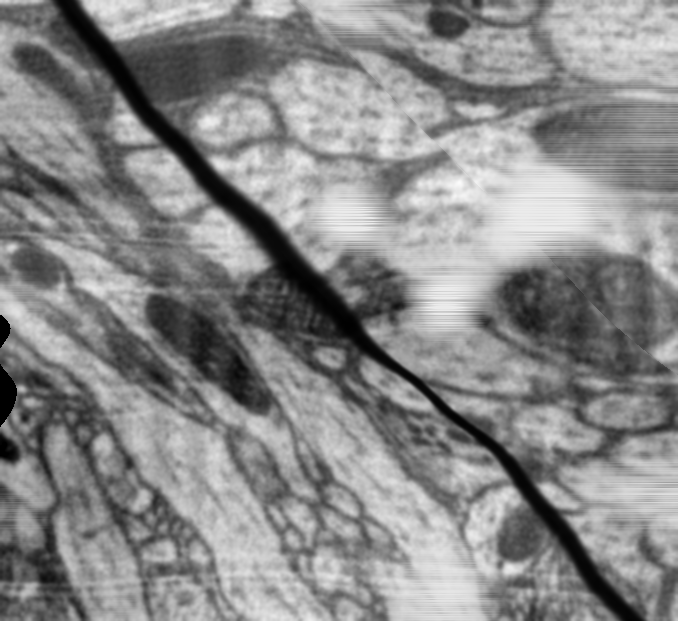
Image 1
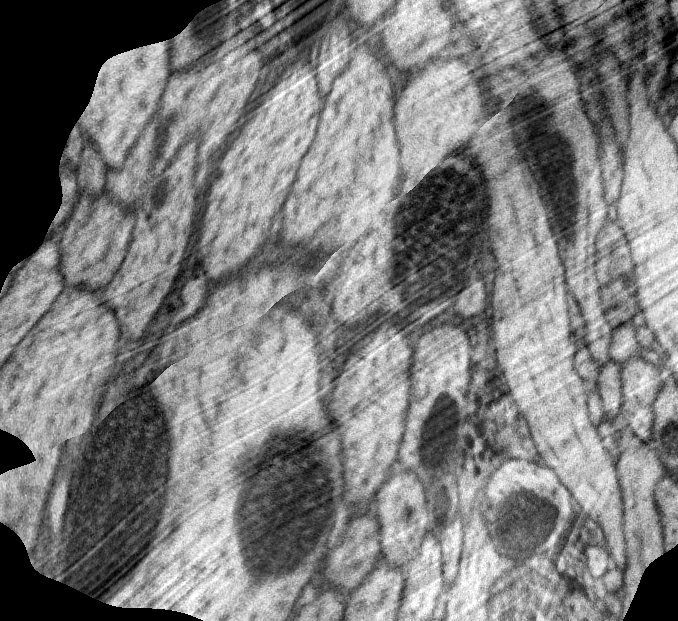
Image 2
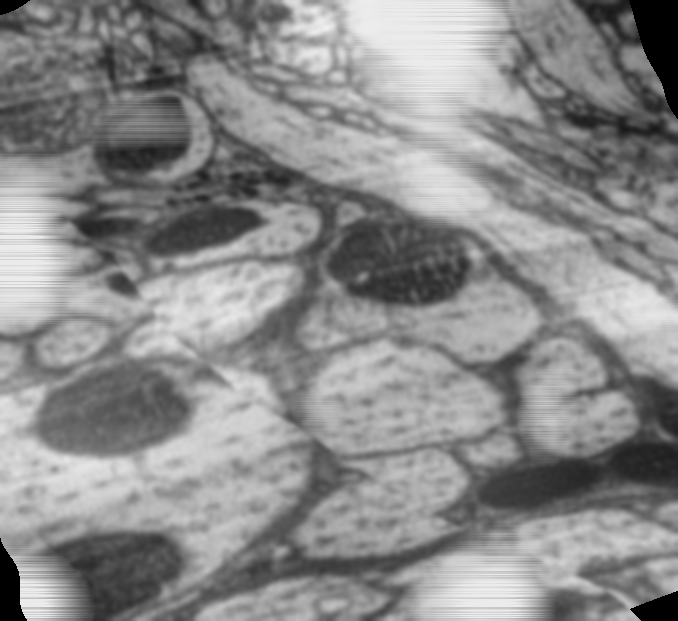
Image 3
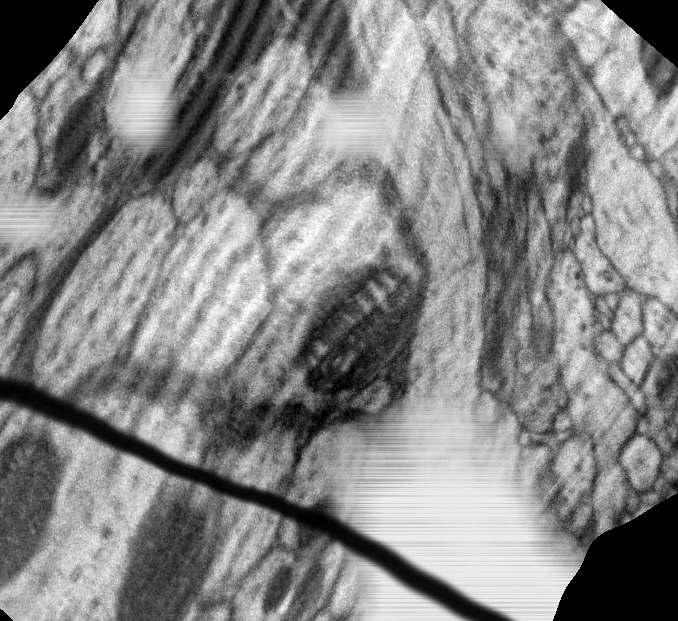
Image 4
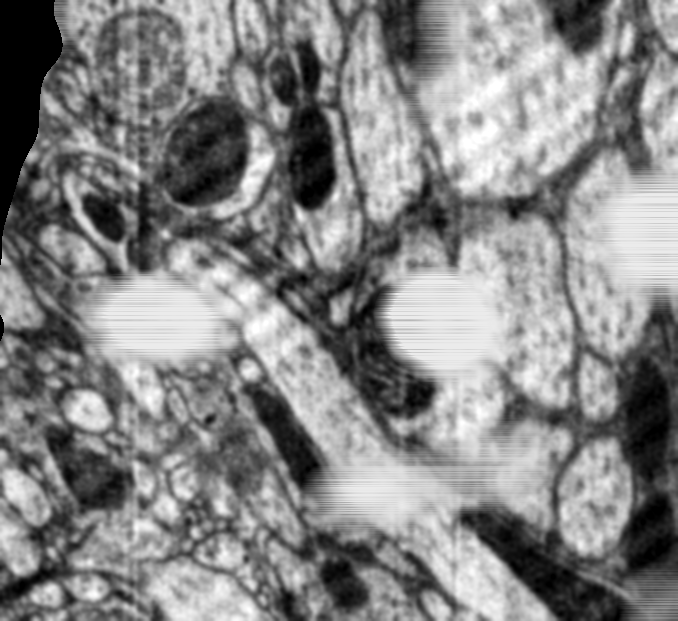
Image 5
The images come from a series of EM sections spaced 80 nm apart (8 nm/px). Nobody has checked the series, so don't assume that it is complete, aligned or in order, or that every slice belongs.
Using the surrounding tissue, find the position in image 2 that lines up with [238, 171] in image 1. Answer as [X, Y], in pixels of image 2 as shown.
[355, 68]

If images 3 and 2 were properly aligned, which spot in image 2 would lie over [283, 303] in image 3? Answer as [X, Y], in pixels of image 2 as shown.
[366, 358]

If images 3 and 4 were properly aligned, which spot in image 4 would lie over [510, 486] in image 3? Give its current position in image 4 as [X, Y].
[177, 145]

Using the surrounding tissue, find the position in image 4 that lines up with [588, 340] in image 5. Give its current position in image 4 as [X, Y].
[166, 242]

